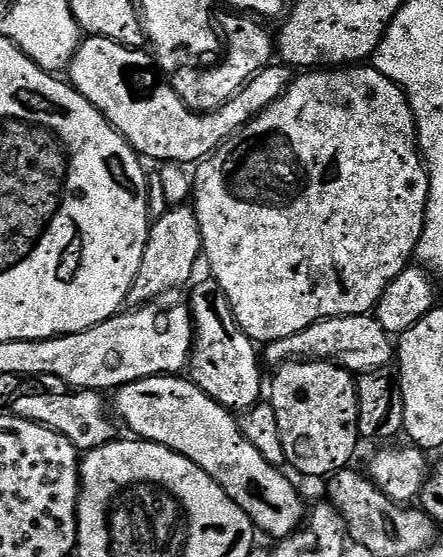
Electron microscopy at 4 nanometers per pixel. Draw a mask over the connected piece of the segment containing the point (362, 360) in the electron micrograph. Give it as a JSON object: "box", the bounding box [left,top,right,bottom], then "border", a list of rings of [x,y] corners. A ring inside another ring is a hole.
{"box":[263,313,394,376],"border":[[[372,313],[328,318],[316,322],[303,328],[303,332],[295,332],[295,336],[287,336],[283,340],[268,343],[263,350],[263,362],[266,367],[276,368],[298,360],[316,360],[335,362],[357,376],[384,371],[388,367],[385,365],[388,362],[390,365],[394,358],[394,339]]]}

